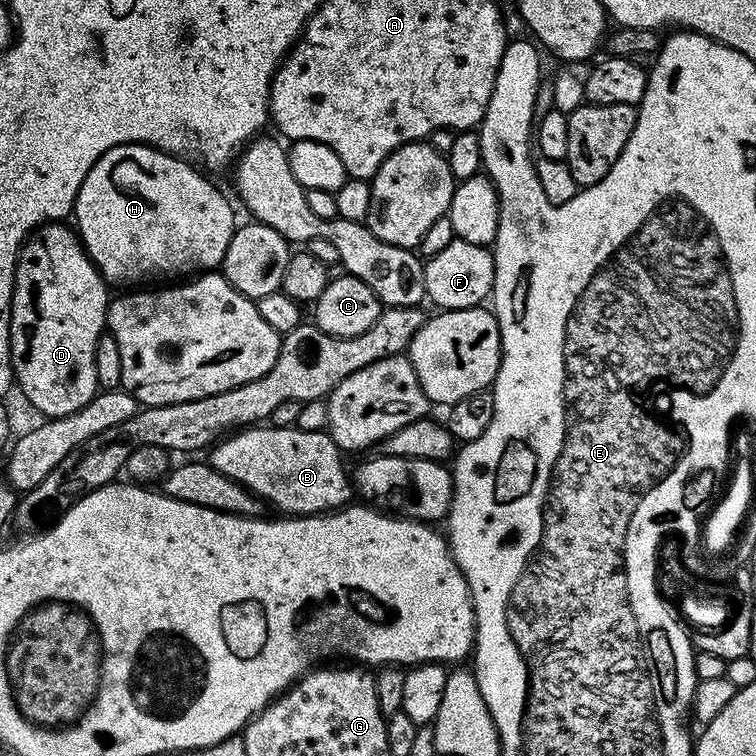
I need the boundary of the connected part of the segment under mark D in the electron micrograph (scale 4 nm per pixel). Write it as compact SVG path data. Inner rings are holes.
M64 222L43 224L29 235L20 248L12 287L10 350L14 384L44 418L77 412L96 395L98 385L94 374L94 350L98 338L105 335L110 303L109 285L80 243L79 235L66 225Z

